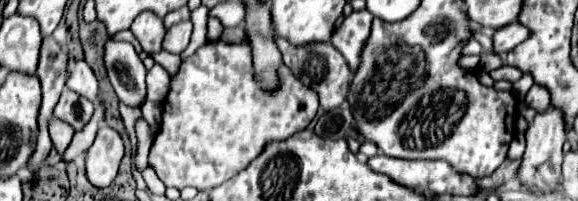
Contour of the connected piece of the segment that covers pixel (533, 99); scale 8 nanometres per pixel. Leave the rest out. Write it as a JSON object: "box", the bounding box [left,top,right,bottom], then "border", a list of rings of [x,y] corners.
{"box":[525,84,551,110],"border":[[[533,84],[531,90],[529,90],[527,96],[525,96],[525,102],[527,102],[529,106],[533,106],[535,110],[543,110],[543,108],[547,108],[547,106],[551,104],[551,96],[549,96],[549,92],[547,92],[545,86]]]}

